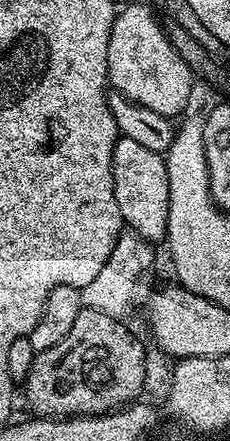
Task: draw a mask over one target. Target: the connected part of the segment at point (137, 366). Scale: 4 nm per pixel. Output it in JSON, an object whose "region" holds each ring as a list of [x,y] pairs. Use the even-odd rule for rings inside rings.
{"region":[[[84,309],[78,312],[70,333],[54,348],[36,355],[28,377],[23,379],[22,394],[28,397],[28,406],[33,415],[42,418],[81,418],[91,414],[111,414],[114,410],[135,402],[144,390],[144,377],[148,366],[144,363],[144,346],[124,327],[125,323],[97,310]]]}

